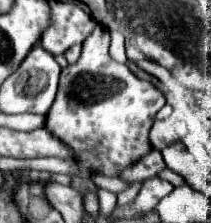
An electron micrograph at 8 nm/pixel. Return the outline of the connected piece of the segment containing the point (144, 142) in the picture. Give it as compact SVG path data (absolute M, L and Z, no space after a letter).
M96 24L90 38L82 44L78 62L62 70L58 94L46 118L46 128L76 150L76 160L88 168L88 172L116 176L118 170L130 166L152 150L148 132L156 112L166 100L156 86L140 80L126 64L112 60L108 44L108 30Z

